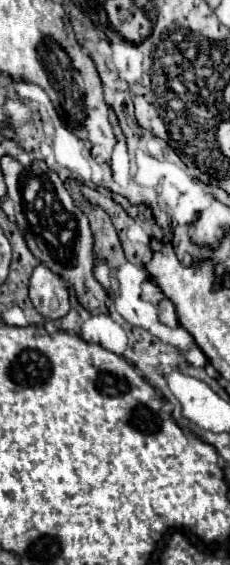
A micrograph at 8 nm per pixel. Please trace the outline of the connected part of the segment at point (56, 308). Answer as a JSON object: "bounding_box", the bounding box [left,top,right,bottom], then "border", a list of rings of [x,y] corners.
{"bounding_box":[29,264,69,320],"border":[[[43,264],[33,270],[29,296],[35,310],[45,318],[57,320],[69,312],[69,292],[63,280]]]}

